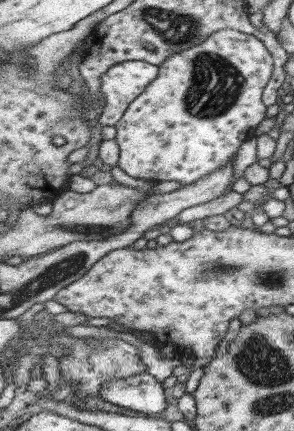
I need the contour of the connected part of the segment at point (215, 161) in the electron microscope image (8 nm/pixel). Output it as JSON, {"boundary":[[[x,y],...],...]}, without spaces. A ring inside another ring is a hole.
{"boundary":[[[227,28],[211,34],[199,45],[173,55],[160,70],[157,79],[132,103],[115,126],[115,139],[121,152],[116,169],[152,183],[177,181],[184,188],[229,165],[233,155],[247,141],[251,129],[266,119],[264,91],[272,81],[274,58],[256,35]]]}

